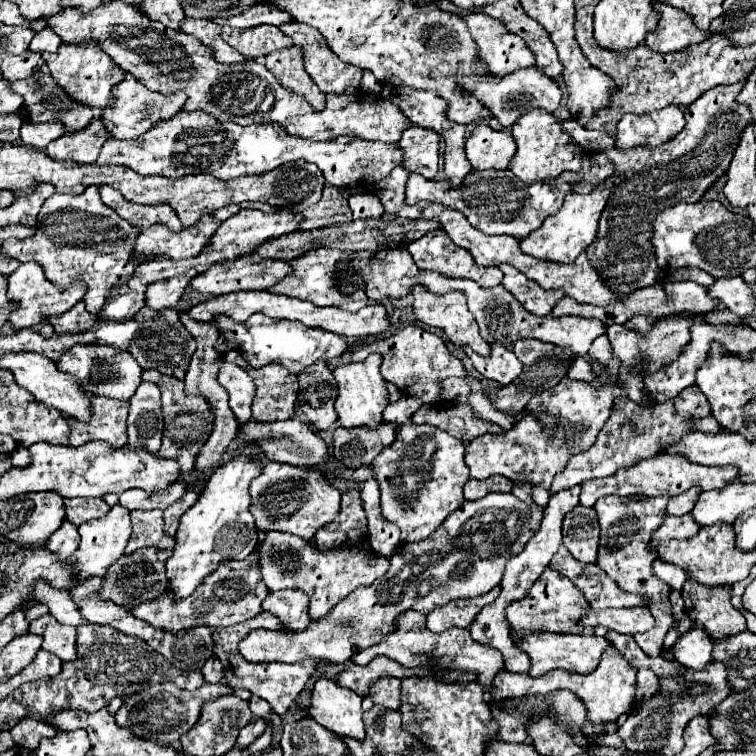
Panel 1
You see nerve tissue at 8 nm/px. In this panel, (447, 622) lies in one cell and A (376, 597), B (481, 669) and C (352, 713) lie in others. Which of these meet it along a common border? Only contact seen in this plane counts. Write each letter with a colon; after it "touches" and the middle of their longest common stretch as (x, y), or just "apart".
A: touches (464, 598)
B: touches (442, 631)
C: apart

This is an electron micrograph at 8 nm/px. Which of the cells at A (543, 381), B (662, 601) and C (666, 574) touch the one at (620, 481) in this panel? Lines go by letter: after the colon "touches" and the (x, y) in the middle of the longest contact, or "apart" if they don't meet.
A: apart
B: touches (632, 496)
C: apart

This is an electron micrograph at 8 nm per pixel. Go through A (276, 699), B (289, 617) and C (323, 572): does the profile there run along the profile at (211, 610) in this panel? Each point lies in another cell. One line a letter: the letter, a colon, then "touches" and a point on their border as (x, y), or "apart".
A: touches (237, 623)
B: touches (263, 600)
C: touches (260, 572)

